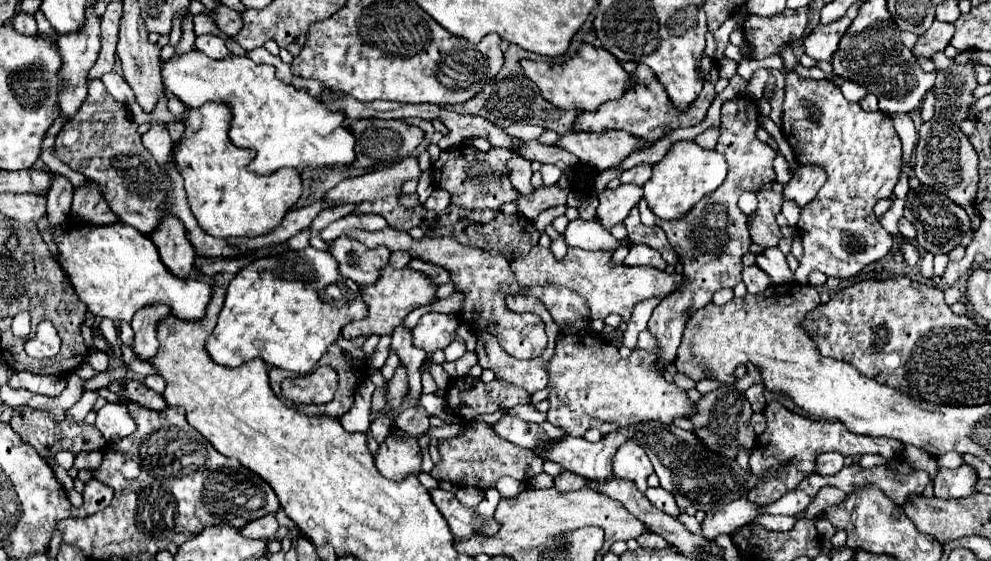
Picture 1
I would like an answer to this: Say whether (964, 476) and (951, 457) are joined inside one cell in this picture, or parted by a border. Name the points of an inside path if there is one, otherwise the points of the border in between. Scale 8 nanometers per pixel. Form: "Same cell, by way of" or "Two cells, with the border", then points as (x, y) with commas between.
Two cells, with the border (938, 468), (958, 469), (961, 465), (964, 464)

